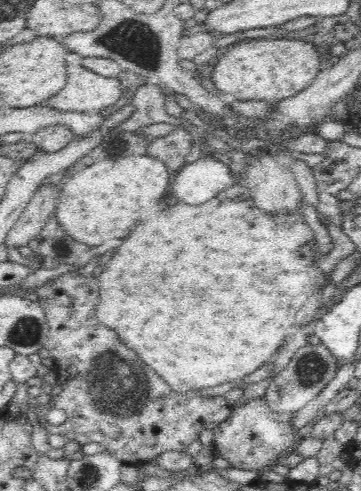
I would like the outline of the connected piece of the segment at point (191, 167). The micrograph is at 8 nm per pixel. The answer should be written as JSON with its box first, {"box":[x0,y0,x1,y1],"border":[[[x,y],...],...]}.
{"box":[172,153,240,204],"border":[[[208,153],[193,163],[184,164],[172,180],[174,196],[188,204],[204,204],[240,182],[228,165]]]}

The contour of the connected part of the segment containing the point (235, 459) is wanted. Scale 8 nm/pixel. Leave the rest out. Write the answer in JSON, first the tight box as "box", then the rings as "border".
{"box":[213,397,304,470],"border":[[[265,397],[250,399],[239,407],[231,409],[230,416],[213,428],[216,457],[226,459],[232,468],[240,470],[272,469],[280,456],[292,450],[304,432],[294,432],[292,427],[294,413],[277,413],[270,409]]]}

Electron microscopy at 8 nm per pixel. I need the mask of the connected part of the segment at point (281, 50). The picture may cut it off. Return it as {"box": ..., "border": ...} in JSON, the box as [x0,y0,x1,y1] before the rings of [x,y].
{"box":[211,36,324,103],"border":[[[284,36],[258,38],[235,43],[218,52],[213,64],[211,80],[216,92],[223,97],[240,101],[265,100],[272,103],[290,98],[312,84],[324,66],[319,50],[305,39],[287,39]]]}

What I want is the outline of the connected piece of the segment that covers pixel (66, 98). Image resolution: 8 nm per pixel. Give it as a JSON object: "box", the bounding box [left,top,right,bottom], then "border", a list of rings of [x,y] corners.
{"box":[44,64,123,112],"border":[[[68,64],[65,87],[44,104],[64,112],[96,112],[112,106],[123,95],[117,78],[105,77],[82,66]]]}

